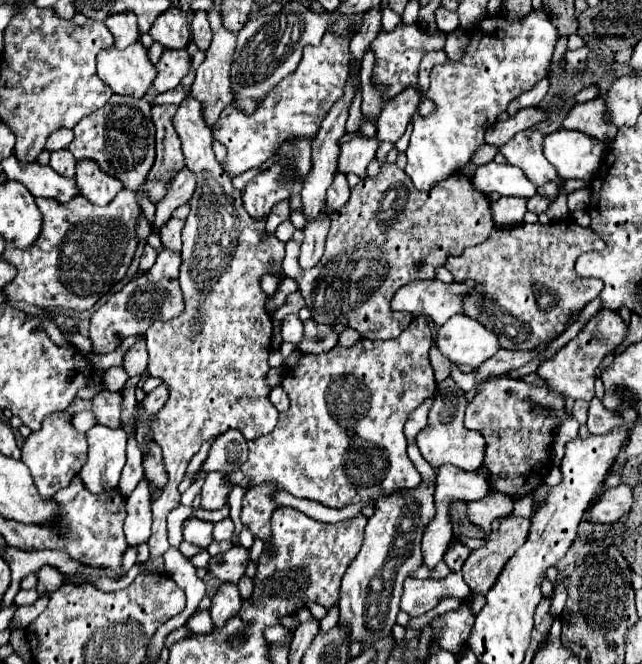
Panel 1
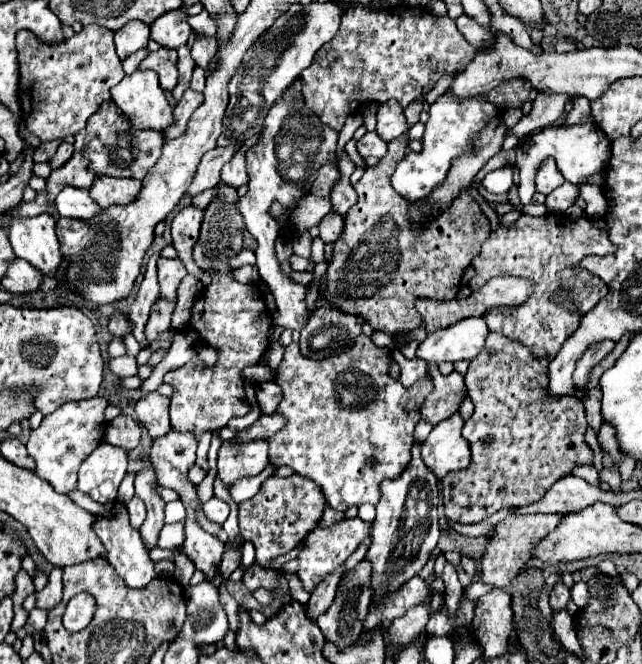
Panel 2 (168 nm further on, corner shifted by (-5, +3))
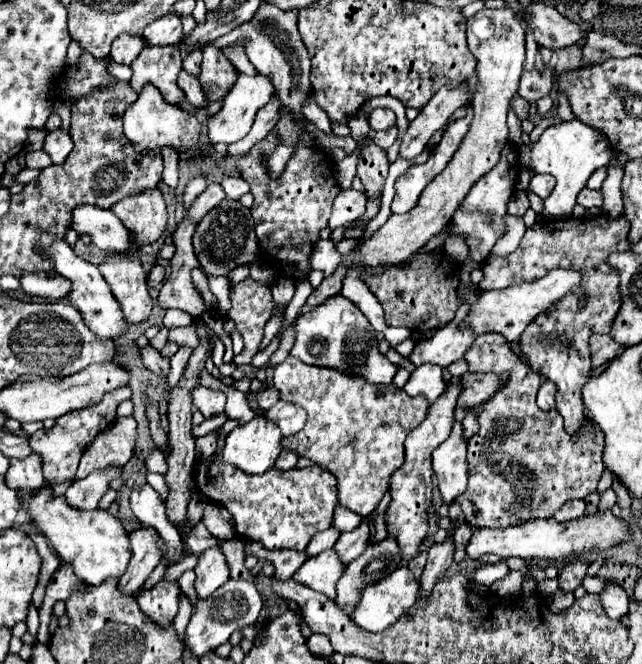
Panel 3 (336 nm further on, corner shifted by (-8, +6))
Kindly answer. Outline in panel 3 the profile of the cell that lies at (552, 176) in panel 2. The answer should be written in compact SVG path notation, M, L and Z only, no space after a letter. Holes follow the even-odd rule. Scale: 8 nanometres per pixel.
M535 174L531 178L529 190L535 192L537 196L541 196L541 198L547 198L553 188L555 188L555 178L551 174Z

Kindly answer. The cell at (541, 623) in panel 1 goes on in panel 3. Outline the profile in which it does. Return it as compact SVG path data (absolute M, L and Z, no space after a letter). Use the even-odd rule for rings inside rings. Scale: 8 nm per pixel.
M579 558L579 560L567 564L565 568L561 568L559 576L557 576L559 590L561 592L573 592L577 586L581 586L581 580L587 574L587 566L589 566L589 562L583 560L583 558Z

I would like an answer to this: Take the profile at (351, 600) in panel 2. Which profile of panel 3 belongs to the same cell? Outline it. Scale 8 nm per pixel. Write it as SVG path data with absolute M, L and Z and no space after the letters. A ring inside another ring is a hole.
M393 536L371 544L359 558L355 558L345 574L337 582L337 608L345 610L349 616L359 602L359 592L367 584L375 584L377 580L387 578L399 566L399 548Z

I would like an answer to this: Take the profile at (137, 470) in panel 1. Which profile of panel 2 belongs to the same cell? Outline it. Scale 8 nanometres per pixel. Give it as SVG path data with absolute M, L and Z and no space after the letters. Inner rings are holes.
M126 475L124 481L120 483L120 489L118 489L118 503L128 503L130 499L134 497L134 475Z

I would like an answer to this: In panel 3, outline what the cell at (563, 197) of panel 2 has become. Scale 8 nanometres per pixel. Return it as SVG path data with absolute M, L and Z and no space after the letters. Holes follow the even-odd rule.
M583 188L577 196L577 204L585 206L585 208L593 208L593 206L601 206L601 192L599 190L589 190L589 188Z

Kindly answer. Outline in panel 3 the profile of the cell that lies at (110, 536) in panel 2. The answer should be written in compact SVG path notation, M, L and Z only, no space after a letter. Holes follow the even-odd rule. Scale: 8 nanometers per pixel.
M155 584L153 588L139 588L137 592L139 608L159 626L167 626L173 622L177 614L177 598L177 584Z

